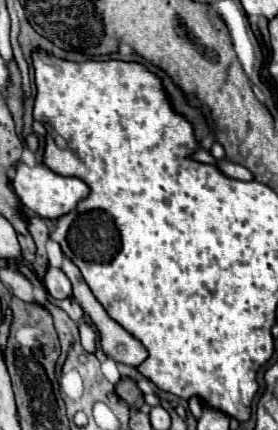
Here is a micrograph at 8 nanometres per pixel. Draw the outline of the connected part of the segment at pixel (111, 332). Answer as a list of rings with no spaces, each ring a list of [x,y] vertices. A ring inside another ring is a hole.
[[[66,256],[62,260],[62,270],[72,282],[74,300],[80,302],[86,316],[96,324],[96,330],[100,334],[100,346],[106,352],[106,356],[110,356],[122,364],[128,364],[128,366],[140,366],[148,358],[148,352],[140,344],[140,340],[136,340],[130,332],[126,332],[120,324],[116,324],[106,314],[106,310],[100,306],[100,302],[94,298],[92,290],[84,282],[76,264],[72,264]]]

